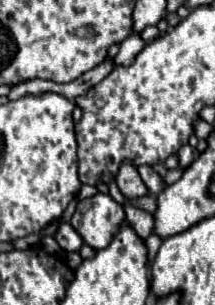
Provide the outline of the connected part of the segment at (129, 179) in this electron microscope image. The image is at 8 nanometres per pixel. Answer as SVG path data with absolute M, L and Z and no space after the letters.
M125 161L119 169L119 175L115 179L117 187L121 189L121 193L127 197L127 199L137 199L137 197L145 197L149 191L145 187L145 183L141 181L139 173L137 173L137 167L131 163L131 161Z

